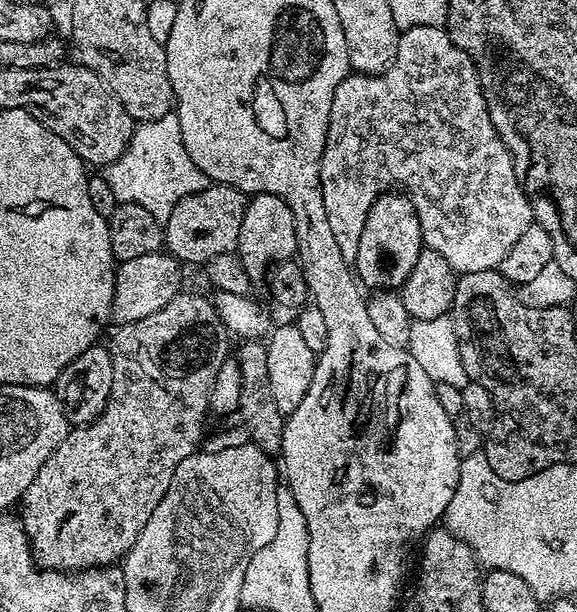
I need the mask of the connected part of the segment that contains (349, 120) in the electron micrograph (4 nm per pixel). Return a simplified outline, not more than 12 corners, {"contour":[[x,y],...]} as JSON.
{"contour":[[443,27],[334,90],[342,258],[396,185],[424,248],[499,269],[534,222],[475,62]]}

